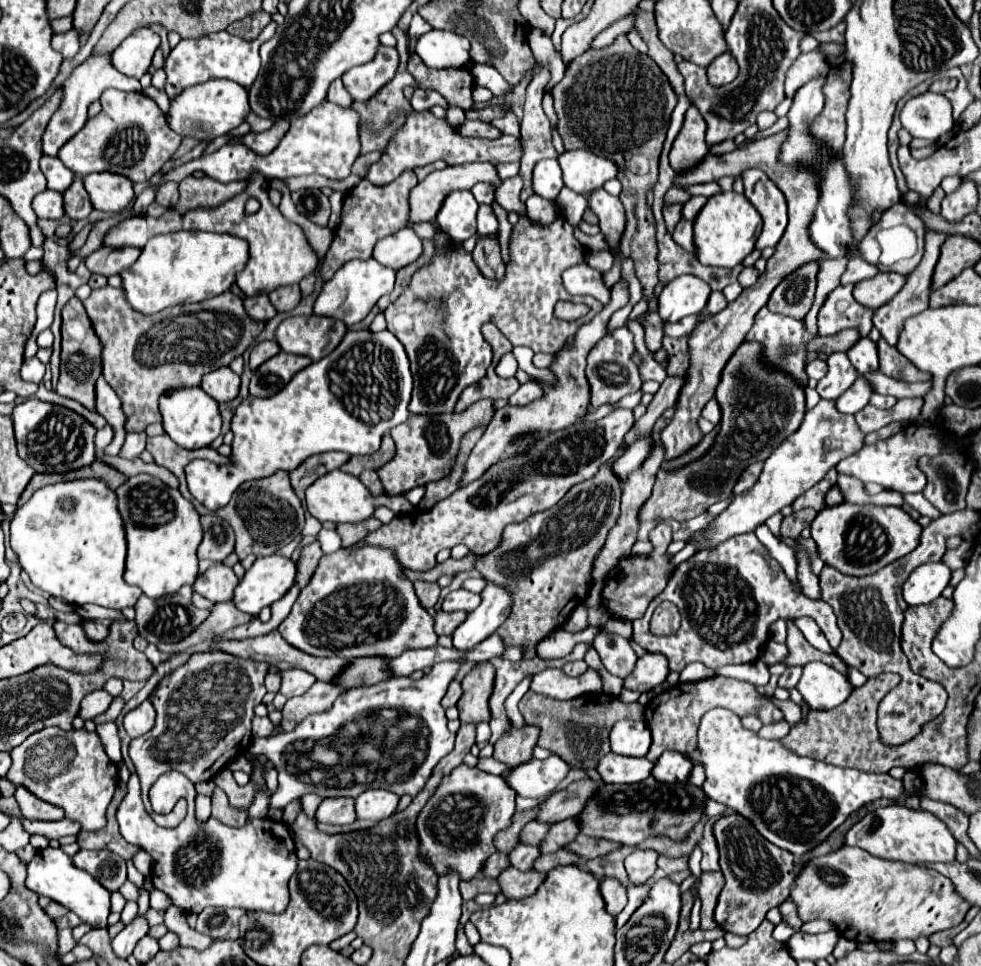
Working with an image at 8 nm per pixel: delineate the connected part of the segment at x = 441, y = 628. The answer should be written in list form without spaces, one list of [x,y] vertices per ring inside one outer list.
[[[438,611],[436,613],[436,633],[438,635],[452,635],[454,629],[458,625],[462,625],[466,621],[466,611],[452,611],[452,613],[444,613],[444,611]]]

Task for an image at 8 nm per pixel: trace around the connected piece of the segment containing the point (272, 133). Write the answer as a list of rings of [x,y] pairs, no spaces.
[[[276,121],[274,127],[268,129],[268,131],[262,131],[262,133],[246,133],[242,143],[246,147],[254,149],[256,153],[270,153],[278,145],[278,141],[286,135],[288,127],[290,127],[288,121]]]

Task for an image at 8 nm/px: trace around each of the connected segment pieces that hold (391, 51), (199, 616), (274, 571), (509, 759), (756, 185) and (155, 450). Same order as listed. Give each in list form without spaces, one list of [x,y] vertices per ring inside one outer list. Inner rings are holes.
[[[380,47],[374,61],[358,65],[342,75],[346,91],[354,101],[372,99],[398,69],[398,53],[394,47]]]
[[[186,585],[178,593],[170,597],[160,597],[160,599],[150,599],[142,595],[138,603],[134,605],[136,609],[136,625],[140,637],[144,637],[148,643],[178,643],[186,639],[194,629],[198,629],[206,617],[210,615],[210,609],[198,609],[192,603],[192,587]]]
[[[258,557],[238,583],[238,589],[234,591],[234,603],[244,613],[258,615],[264,607],[270,607],[290,591],[296,581],[296,571],[296,561],[290,557]]]
[[[510,723],[510,731],[506,731],[498,743],[494,745],[494,757],[512,769],[514,765],[520,765],[522,761],[532,759],[532,749],[538,741],[540,729],[534,725],[516,727]]]
[[[746,169],[742,173],[744,179],[744,195],[758,209],[764,219],[762,233],[756,241],[756,249],[776,247],[780,237],[784,235],[788,217],[786,217],[786,199],[782,191],[770,181],[770,177],[760,169]]]
[[[158,435],[158,437],[150,437],[148,439],[148,445],[146,449],[152,453],[154,461],[166,469],[170,469],[178,481],[180,481],[180,493],[184,499],[188,499],[198,513],[208,513],[208,509],[198,503],[192,493],[188,491],[188,485],[186,485],[186,475],[184,475],[184,467],[192,461],[192,459],[208,459],[208,461],[214,461],[214,463],[222,463],[222,465],[228,465],[228,457],[220,455],[216,449],[212,447],[206,447],[206,449],[196,449],[196,451],[188,451],[188,449],[182,449],[178,447],[174,441],[170,441],[168,435]]]

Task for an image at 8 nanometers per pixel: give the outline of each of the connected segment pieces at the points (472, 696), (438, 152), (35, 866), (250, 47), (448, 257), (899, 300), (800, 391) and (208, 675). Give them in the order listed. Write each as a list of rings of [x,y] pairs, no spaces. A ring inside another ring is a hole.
[[[490,663],[478,665],[464,677],[462,681],[464,695],[458,701],[462,725],[470,725],[470,723],[476,725],[482,721],[490,721],[490,709],[486,701],[490,697],[492,685],[494,685],[494,667]]]
[[[430,111],[412,113],[404,127],[394,135],[388,149],[382,153],[382,157],[370,165],[366,179],[370,179],[374,185],[386,185],[394,181],[402,171],[414,169],[420,165],[434,163],[438,159],[444,159],[448,165],[462,165],[472,161],[490,161],[494,165],[498,163],[512,163],[520,161],[524,155],[524,145],[518,141],[518,137],[502,135],[498,139],[474,139],[474,137],[460,137],[446,119],[436,119]]]
[[[46,847],[42,853],[36,853],[34,859],[28,863],[28,877],[26,887],[36,891],[38,895],[50,897],[58,903],[62,903],[66,909],[74,911],[84,923],[104,929],[108,927],[108,915],[110,915],[110,891],[98,885],[98,881],[86,873],[84,869],[78,869],[70,855],[66,855],[62,849]]]
[[[270,23],[254,41],[244,41],[240,37],[234,37],[226,31],[218,31],[218,33],[210,33],[202,39],[182,39],[168,55],[166,63],[164,63],[164,71],[166,71],[166,95],[170,99],[178,97],[184,89],[192,87],[192,85],[200,85],[204,81],[210,79],[230,79],[240,83],[242,87],[250,87],[252,81],[258,77],[260,71],[260,55],[258,49],[264,41],[272,39],[276,35],[278,23]]]
[[[510,177],[496,189],[496,201],[506,211],[520,215],[520,221],[510,235],[510,257],[502,281],[486,279],[478,271],[472,253],[436,225],[434,259],[414,273],[404,293],[384,311],[388,331],[392,331],[404,345],[410,359],[414,377],[414,393],[410,401],[412,413],[452,411],[458,395],[486,375],[490,357],[488,343],[480,333],[484,323],[494,321],[512,345],[526,345],[534,353],[556,353],[556,349],[564,347],[570,335],[602,311],[602,303],[594,297],[570,295],[562,285],[562,273],[568,267],[586,263],[586,247],[572,235],[576,227],[570,225],[564,215],[560,215],[556,223],[532,223],[526,215],[526,205],[520,201],[522,188],[520,177]],[[562,299],[586,303],[590,305],[590,313],[576,321],[556,319],[554,305]]]
[[[936,231],[926,233],[926,253],[924,253],[920,265],[914,269],[914,273],[908,275],[908,281],[902,287],[902,291],[892,301],[888,301],[888,305],[882,305],[880,309],[876,309],[876,313],[872,317],[872,323],[874,323],[876,329],[880,329],[882,337],[888,341],[888,345],[892,345],[892,347],[898,345],[898,335],[900,335],[906,319],[910,319],[910,317],[922,313],[924,309],[928,309],[928,297],[930,297],[930,291],[932,291],[930,287],[932,287],[934,265],[938,261],[938,251],[940,251],[940,245],[942,245],[944,239],[946,239],[946,235],[942,235],[942,233],[936,233]]]
[[[746,341],[728,359],[726,367],[722,369],[720,383],[716,389],[716,401],[720,405],[722,419],[720,419],[720,429],[714,439],[714,445],[708,449],[708,453],[704,457],[700,457],[680,469],[674,469],[674,471],[660,469],[658,471],[654,491],[652,491],[650,499],[646,501],[646,507],[642,507],[640,521],[652,521],[652,519],[686,521],[686,519],[692,519],[692,517],[704,513],[716,501],[732,499],[734,483],[740,479],[742,471],[752,463],[766,461],[770,457],[770,453],[798,429],[798,425],[802,423],[802,417],[806,413],[806,397],[804,397],[806,387],[802,383],[798,383],[792,375],[784,373],[782,369],[768,365],[762,357],[762,351],[764,351],[764,347],[760,343]]]
[[[220,651],[194,653],[182,667],[166,675],[154,695],[152,703],[156,707],[156,725],[142,737],[132,739],[130,759],[142,783],[142,801],[152,819],[162,827],[178,825],[187,813],[185,799],[180,799],[168,815],[158,815],[152,810],[148,791],[154,781],[166,771],[180,771],[192,783],[210,781],[220,769],[228,765],[242,749],[252,741],[250,723],[254,719],[254,707],[262,703],[266,695],[264,675],[268,671],[266,663],[246,661]]]

